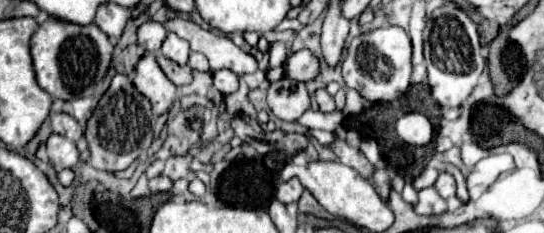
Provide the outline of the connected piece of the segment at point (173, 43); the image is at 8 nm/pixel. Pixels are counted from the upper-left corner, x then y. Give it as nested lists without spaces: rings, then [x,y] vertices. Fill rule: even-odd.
[[[169,31],[167,37],[165,37],[165,41],[163,41],[163,45],[161,45],[161,53],[167,59],[179,63],[179,65],[185,65],[187,59],[189,59],[191,49],[189,49],[189,43],[187,41],[183,41],[179,35],[175,35],[175,33]]]

